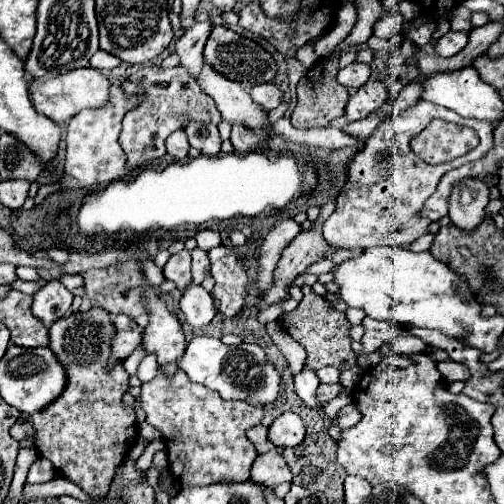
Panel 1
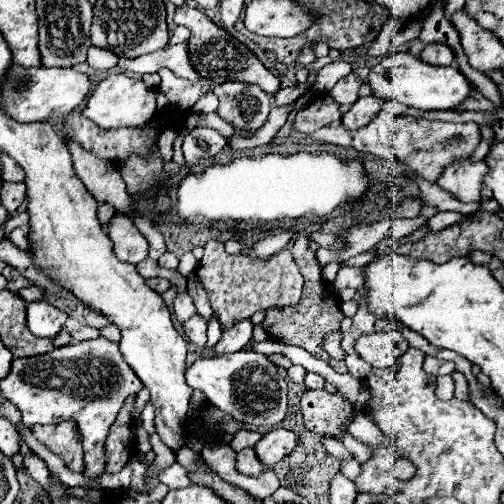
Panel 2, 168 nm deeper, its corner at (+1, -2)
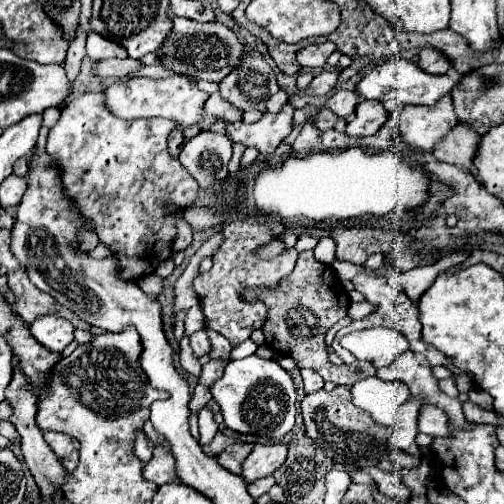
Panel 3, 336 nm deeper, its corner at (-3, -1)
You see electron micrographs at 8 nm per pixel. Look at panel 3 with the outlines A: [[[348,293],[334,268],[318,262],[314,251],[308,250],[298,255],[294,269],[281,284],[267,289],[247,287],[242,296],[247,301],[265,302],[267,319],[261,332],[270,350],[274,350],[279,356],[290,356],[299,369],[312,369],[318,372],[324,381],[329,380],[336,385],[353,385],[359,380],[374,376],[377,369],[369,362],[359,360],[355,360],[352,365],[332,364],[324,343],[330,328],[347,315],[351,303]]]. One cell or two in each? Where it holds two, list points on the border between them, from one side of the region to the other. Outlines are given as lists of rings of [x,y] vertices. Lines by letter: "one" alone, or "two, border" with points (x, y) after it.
A: one

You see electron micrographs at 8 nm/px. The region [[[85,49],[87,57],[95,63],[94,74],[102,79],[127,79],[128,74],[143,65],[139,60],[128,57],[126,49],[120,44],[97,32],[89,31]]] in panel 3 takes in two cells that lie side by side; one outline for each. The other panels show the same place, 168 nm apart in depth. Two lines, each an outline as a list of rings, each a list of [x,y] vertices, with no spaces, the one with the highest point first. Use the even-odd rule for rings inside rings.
[[[89,31],[89,34],[85,43],[86,55],[94,63],[99,60],[119,58],[128,58],[128,53],[120,44],[117,44],[113,40],[104,38],[97,32]]]
[[[130,57],[124,59],[104,59],[94,64],[94,74],[102,79],[115,78],[123,80],[127,79],[128,74],[136,71],[136,69],[142,67],[142,65],[139,60]]]

